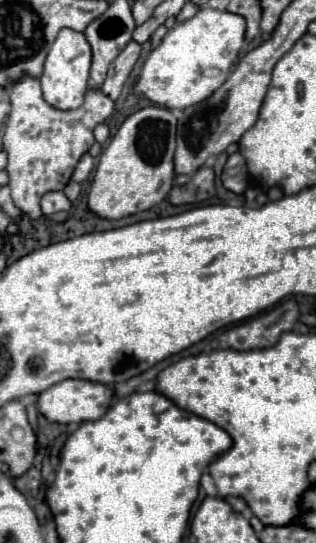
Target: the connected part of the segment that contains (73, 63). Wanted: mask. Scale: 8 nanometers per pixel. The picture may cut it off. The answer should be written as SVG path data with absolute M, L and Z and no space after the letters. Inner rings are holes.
M62 28L48 52L44 62L44 74L40 78L44 100L60 110L74 110L84 102L84 94L88 90L88 72L90 72L92 52L86 42L84 32L76 32L70 28Z

